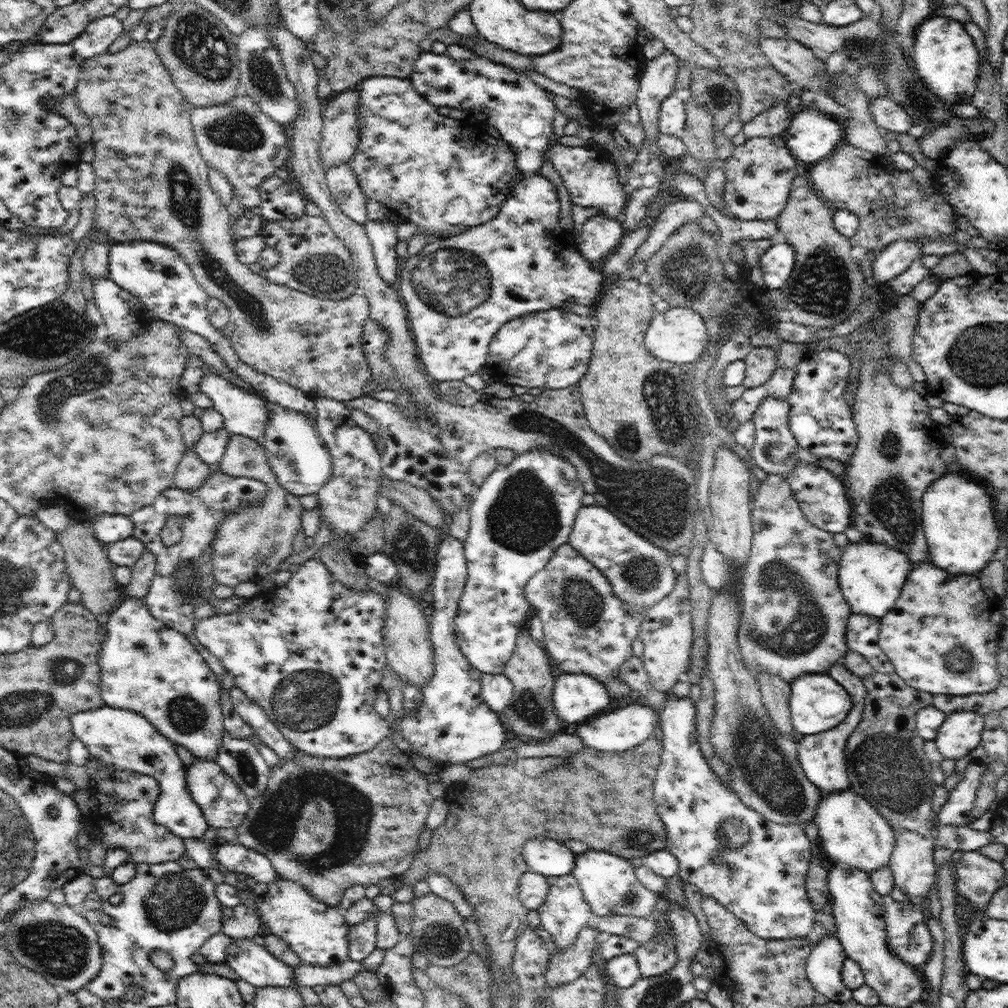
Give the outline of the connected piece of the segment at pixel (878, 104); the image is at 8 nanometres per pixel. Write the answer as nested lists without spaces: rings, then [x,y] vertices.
[[[888,95],[870,102],[870,115],[874,122],[886,131],[906,133],[915,125],[912,115]]]

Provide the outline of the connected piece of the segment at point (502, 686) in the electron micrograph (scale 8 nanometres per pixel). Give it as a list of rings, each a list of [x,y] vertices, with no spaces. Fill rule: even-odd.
[[[502,672],[500,674],[482,673],[480,677],[481,694],[485,704],[489,708],[501,714],[503,708],[509,704],[513,695],[513,684]]]

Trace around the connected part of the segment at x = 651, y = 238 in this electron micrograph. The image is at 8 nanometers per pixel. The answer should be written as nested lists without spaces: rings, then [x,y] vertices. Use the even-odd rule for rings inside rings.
[[[685,197],[674,199],[664,207],[664,211],[658,216],[653,228],[649,230],[646,241],[641,244],[639,250],[636,250],[630,263],[634,265],[638,262],[648,261],[660,250],[670,234],[680,229],[682,225],[696,222],[698,217],[702,217],[702,215],[706,215],[704,206],[697,200]]]

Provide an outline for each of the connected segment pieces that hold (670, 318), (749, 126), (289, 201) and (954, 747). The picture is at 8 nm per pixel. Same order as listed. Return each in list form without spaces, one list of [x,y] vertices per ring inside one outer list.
[[[670,307],[663,313],[654,314],[646,329],[644,342],[648,352],[656,356],[656,359],[686,368],[706,354],[709,336],[705,322],[698,312],[686,307]]]
[[[787,101],[776,103],[774,107],[744,122],[743,132],[747,138],[780,136],[790,126],[792,108]]]
[[[277,173],[264,177],[258,185],[260,204],[257,211],[268,221],[288,219],[294,221],[306,214],[308,197],[293,183]]]
[[[952,712],[937,731],[934,743],[943,759],[958,760],[979,748],[984,726],[978,712]]]

